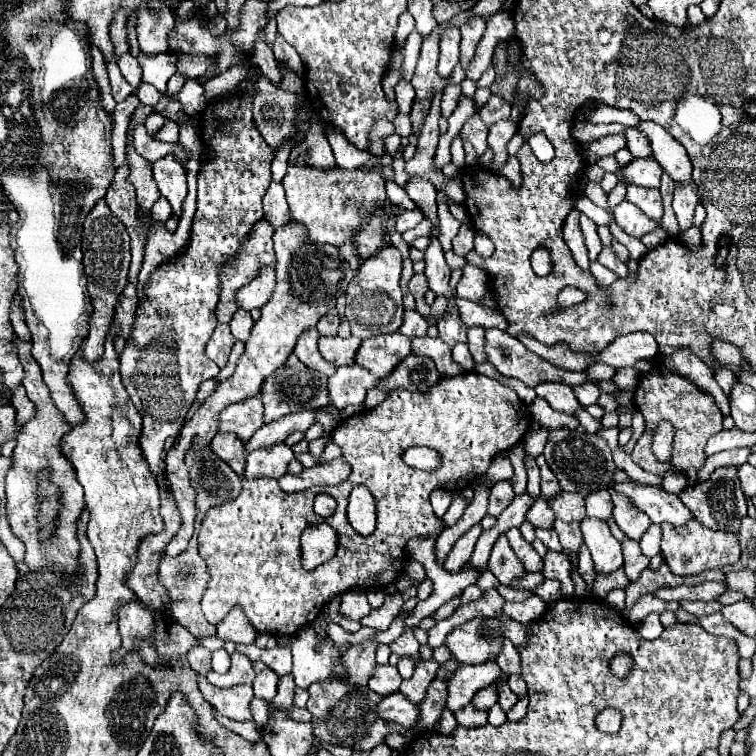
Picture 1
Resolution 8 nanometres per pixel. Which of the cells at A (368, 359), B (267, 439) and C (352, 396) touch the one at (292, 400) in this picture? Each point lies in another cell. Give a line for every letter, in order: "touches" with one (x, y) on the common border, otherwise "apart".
A: apart
B: touches (288, 414)
C: touches (327, 391)

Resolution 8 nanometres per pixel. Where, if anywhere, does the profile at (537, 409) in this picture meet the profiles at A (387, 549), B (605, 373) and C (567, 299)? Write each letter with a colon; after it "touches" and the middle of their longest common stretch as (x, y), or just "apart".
A: touches (530, 414)
B: apart
C: apart

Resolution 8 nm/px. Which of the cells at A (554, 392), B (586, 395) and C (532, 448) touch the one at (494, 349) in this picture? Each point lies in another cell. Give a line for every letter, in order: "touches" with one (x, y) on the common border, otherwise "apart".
A: touches (554, 381)
B: touches (581, 383)
C: apart

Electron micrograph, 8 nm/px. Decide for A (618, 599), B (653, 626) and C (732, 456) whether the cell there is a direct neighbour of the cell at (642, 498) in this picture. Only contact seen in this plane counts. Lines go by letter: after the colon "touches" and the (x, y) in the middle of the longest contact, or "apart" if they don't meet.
A: apart
B: apart
C: apart

